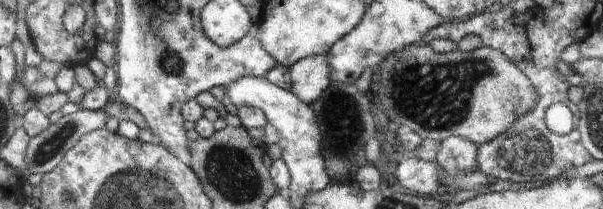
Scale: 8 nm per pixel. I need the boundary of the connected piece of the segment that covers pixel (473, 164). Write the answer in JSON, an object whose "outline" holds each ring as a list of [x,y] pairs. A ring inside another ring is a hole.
{"outline":[[[449,136],[441,142],[436,162],[445,174],[455,175],[457,171],[469,173],[479,169],[477,156],[479,146],[461,136]]]}

